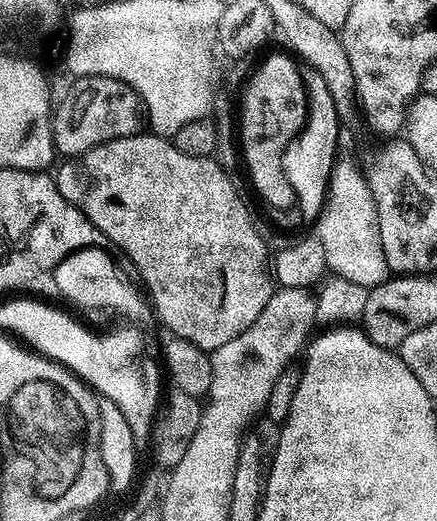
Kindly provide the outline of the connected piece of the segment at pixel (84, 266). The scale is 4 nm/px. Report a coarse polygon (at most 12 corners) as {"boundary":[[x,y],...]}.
{"boundary":[[87,247],[51,273],[87,309],[113,309],[130,326],[154,308],[104,248]]}

